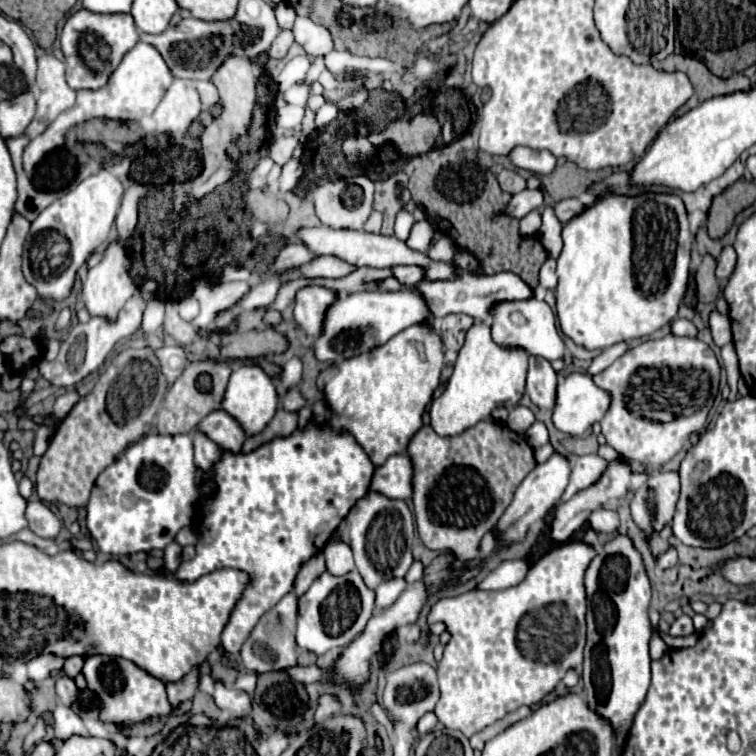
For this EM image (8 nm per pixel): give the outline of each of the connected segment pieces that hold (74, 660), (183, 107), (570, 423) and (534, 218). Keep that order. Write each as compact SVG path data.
M74 655L74 657L68 657L68 659L66 659L66 663L64 663L62 671L64 671L70 679L74 679L74 677L82 671L82 665L84 665L84 657Z
M174 79L160 105L154 111L158 133L186 133L192 121L200 115L200 97L196 83L188 79Z
M570 373L558 379L558 397L552 421L568 435L582 435L600 421L610 407L608 391L596 387L590 375Z
M532 211L528 213L524 219L520 219L520 235L522 237L532 237L538 233L540 229L540 223L542 223L542 217L538 211Z

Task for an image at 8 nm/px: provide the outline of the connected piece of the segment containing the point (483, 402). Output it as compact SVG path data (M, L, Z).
M474 323L466 333L466 343L458 353L454 373L444 393L432 403L432 429L442 435L460 435L468 427L488 417L496 407L516 407L524 395L528 355L520 349L498 347L490 337L490 327Z

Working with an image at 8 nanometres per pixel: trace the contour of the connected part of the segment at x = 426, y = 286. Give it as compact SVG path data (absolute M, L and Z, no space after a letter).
M464 273L454 281L422 281L418 291L424 295L434 317L444 317L448 313L466 313L474 319L488 321L490 307L500 301L518 301L532 297L532 289L514 273L498 273L498 275L472 275Z

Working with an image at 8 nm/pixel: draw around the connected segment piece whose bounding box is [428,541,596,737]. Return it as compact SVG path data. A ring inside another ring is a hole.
M584 541L562 543L562 547L552 549L536 563L520 585L504 591L472 589L458 597L440 599L432 607L428 623L442 621L452 635L444 649L444 657L438 663L442 695L434 713L444 727L458 729L466 737L472 737L522 705L540 705L546 695L554 691L568 669L582 667L582 651L586 643L584 571L594 557L596 549Z

